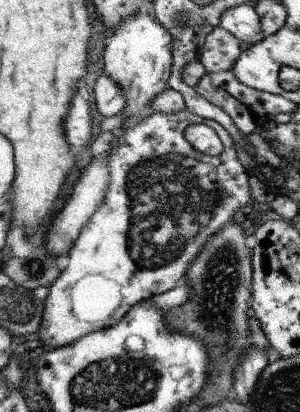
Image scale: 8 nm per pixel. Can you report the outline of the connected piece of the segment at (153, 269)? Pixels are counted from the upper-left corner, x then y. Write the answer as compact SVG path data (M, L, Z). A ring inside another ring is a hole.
M187 108L185 112L175 114L155 113L125 130L107 154L107 166L111 182L105 200L81 230L63 263L63 271L48 286L48 296L43 300L43 316L35 338L42 341L46 349L69 346L95 330L109 328L135 304L175 288L181 279L185 279L185 272L205 242L217 234L217 230L223 230L238 215L239 209L254 199L250 187L255 182L249 180L250 174L237 158L231 134L217 122L203 121ZM202 122L211 126L222 140L224 150L221 155L202 154L185 139L185 128Z

